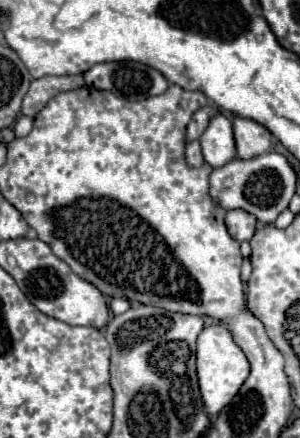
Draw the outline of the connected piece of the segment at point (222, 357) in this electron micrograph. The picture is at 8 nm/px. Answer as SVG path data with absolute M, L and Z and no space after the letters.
M210 324L198 336L198 352L196 352L196 374L198 386L202 394L202 402L210 416L216 416L240 390L244 378L248 376L248 360L244 352L234 344L232 334L226 324Z

